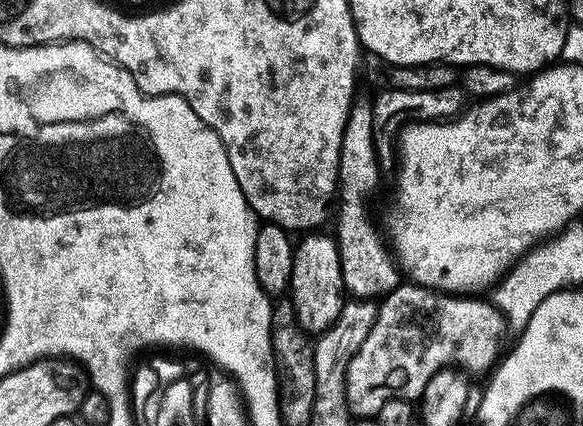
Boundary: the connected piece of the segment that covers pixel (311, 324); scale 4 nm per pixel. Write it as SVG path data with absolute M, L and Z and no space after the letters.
M332 235L308 236L293 249L293 273L289 287L296 323L310 334L320 334L337 321L347 296L336 239Z

